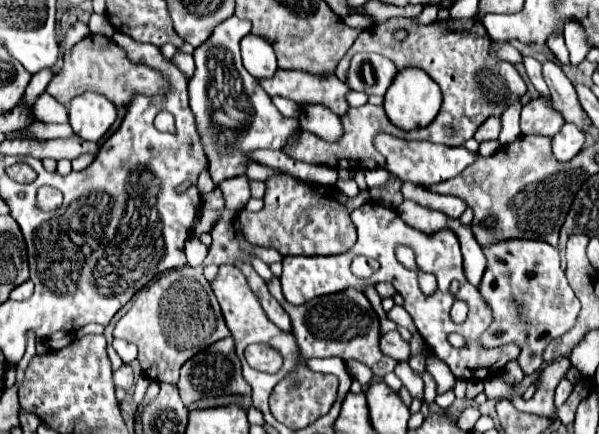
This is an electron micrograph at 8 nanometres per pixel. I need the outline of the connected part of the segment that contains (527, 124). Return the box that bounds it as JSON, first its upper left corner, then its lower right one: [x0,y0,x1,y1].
[520,98,564,138]

